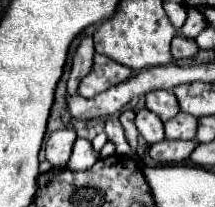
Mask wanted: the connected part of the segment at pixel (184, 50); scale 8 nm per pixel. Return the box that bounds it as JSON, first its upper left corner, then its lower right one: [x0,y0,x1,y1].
[172,36,198,60]

